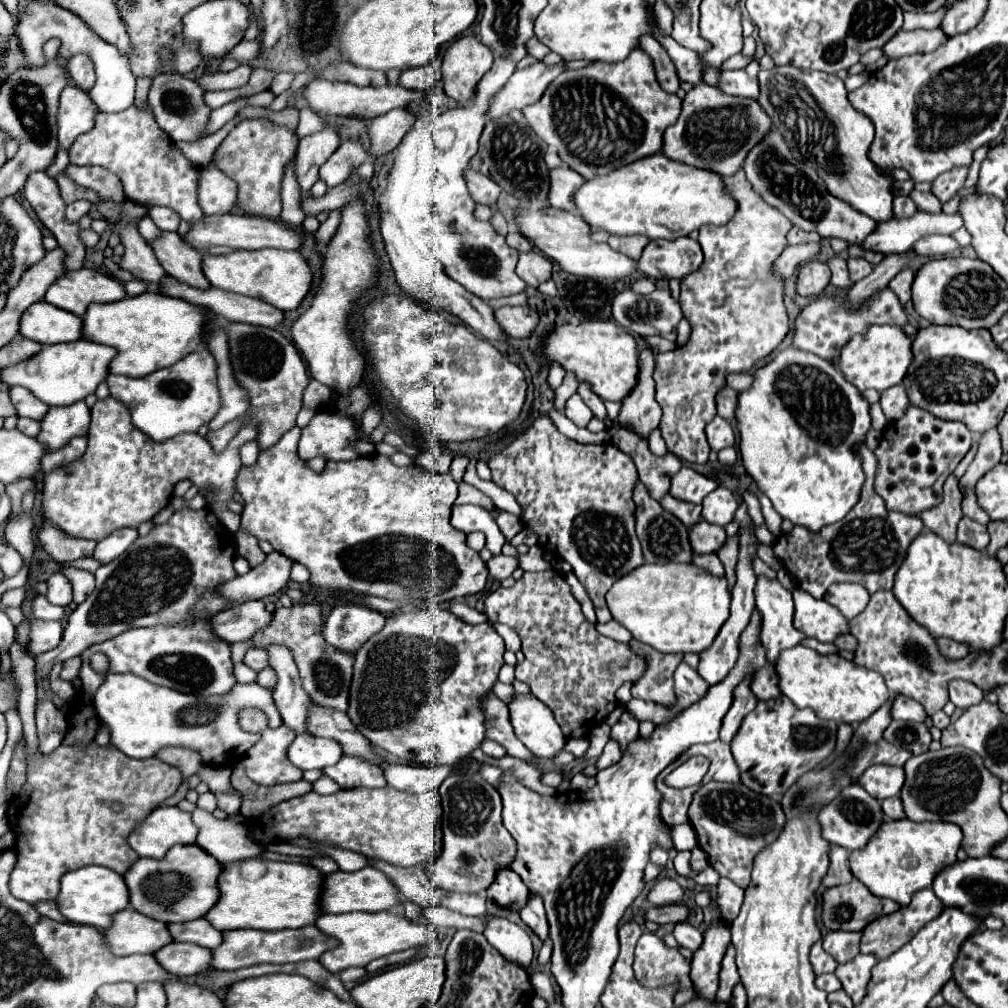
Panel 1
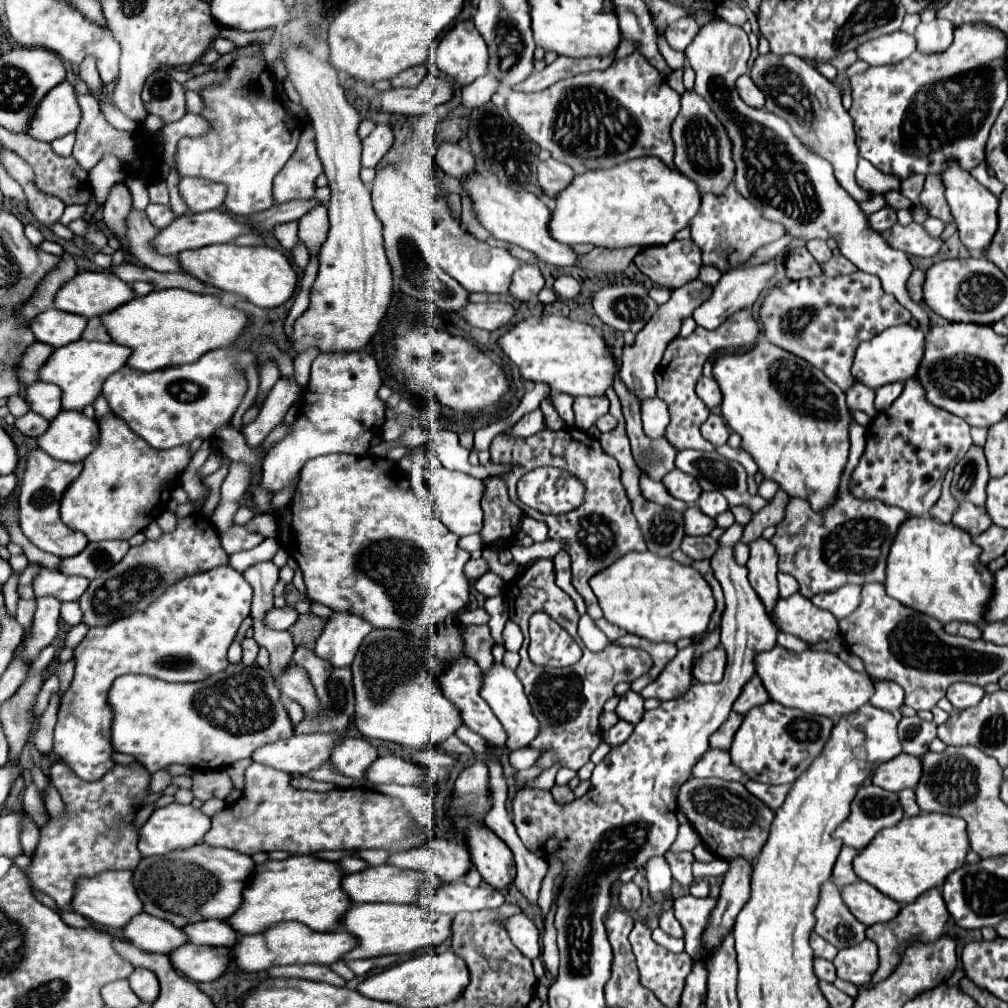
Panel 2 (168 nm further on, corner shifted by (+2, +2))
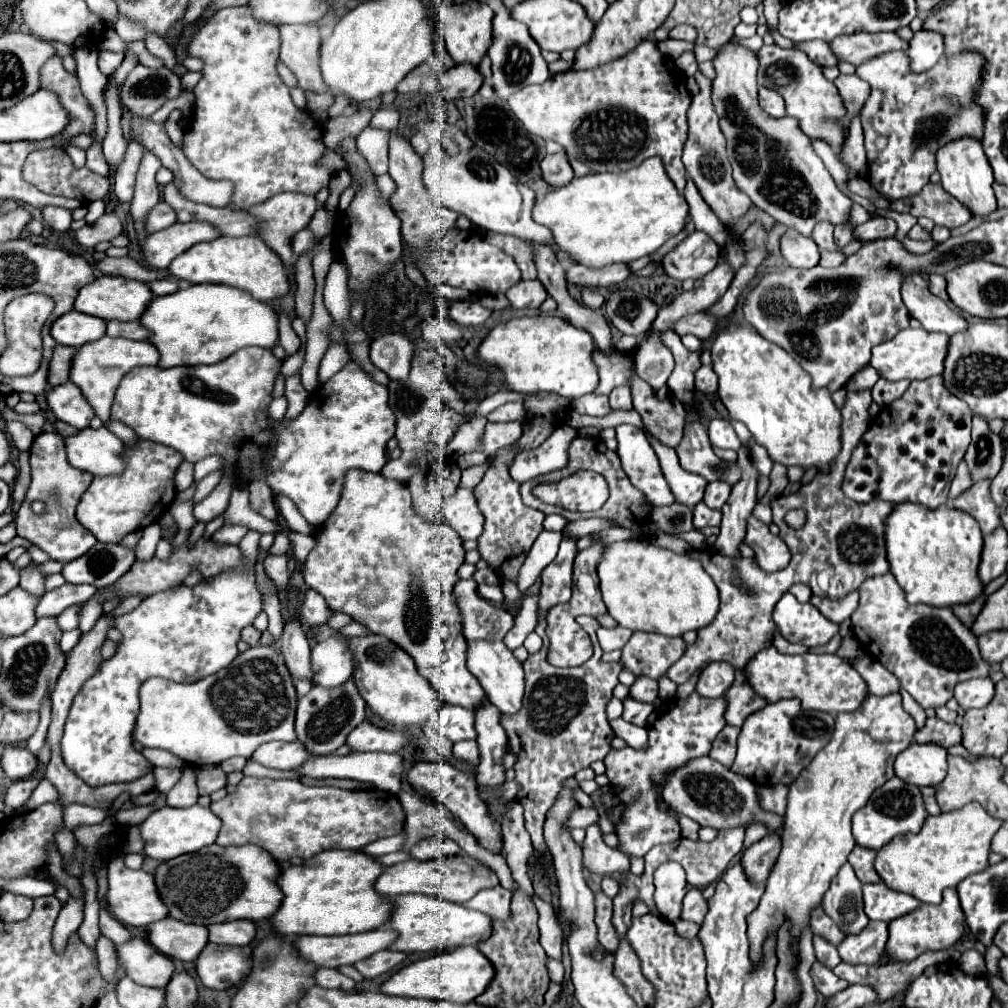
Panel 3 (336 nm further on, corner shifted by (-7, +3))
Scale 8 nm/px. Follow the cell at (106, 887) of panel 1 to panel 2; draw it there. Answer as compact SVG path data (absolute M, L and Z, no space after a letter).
M105 870L93 878L77 878L71 900L73 912L103 928L123 928L135 914L143 910L141 900L131 884L131 876L133 874L129 870Z

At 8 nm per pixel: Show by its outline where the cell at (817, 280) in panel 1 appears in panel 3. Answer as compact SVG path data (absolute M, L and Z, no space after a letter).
M790 229L780 237L780 251L782 257L788 261L790 267L800 267L800 269L810 269L818 265L818 247L810 237L800 235L798 231Z

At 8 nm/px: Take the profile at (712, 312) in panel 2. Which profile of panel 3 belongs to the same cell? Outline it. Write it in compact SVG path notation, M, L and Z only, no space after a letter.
M696 313L696 315L684 315L678 321L674 321L672 331L676 331L676 335L696 335L698 339L706 339L716 331L716 317L706 315L706 313Z

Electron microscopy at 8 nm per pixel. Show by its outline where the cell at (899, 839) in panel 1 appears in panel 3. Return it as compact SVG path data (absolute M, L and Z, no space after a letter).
M970 803L950 813L940 813L938 817L930 815L922 833L894 837L886 849L878 851L876 871L890 889L914 895L922 903L938 905L944 889L956 887L968 875L980 873L988 867L990 841L1000 825L1002 821L990 817L978 803Z

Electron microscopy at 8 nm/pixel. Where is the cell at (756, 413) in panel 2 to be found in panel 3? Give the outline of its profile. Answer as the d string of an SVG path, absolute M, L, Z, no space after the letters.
M728 321L714 333L710 355L712 369L718 375L718 397L730 411L732 419L742 421L752 433L754 441L768 449L772 461L782 463L786 467L800 465L804 469L816 467L818 471L830 469L830 463L834 461L840 449L840 409L834 405L826 389L812 389L810 375L784 349L766 341L748 323Z

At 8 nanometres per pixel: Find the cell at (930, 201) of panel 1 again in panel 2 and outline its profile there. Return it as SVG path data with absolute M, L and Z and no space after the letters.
M889 191L885 194L887 198L887 204L895 209L911 209L913 207L913 202L908 198L904 197L900 191Z

